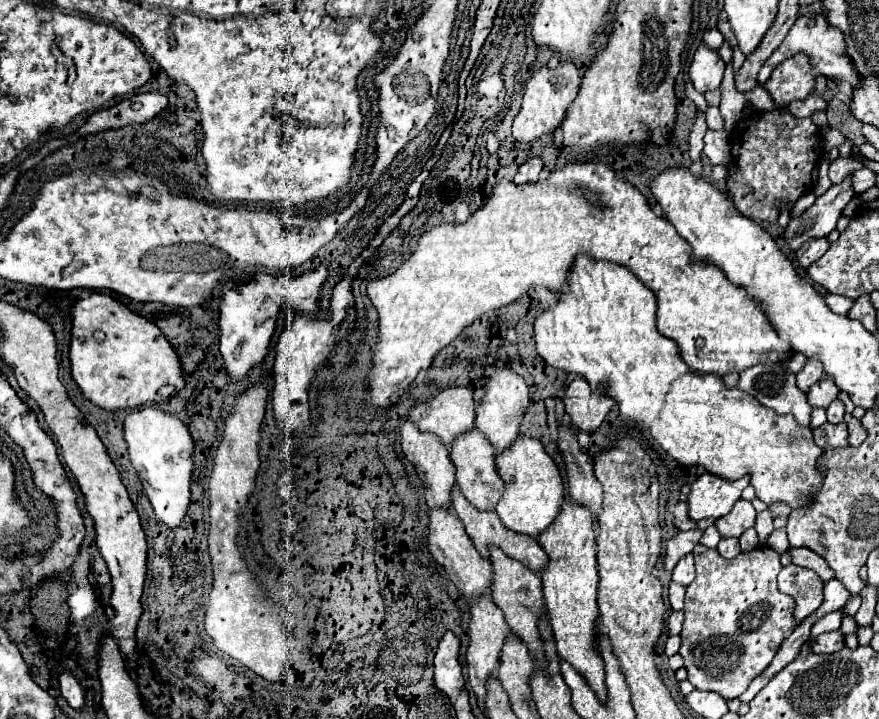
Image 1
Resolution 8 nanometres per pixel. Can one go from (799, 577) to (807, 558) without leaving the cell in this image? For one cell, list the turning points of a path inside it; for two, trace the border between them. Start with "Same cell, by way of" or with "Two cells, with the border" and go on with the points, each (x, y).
Two cells, with the border (792, 563), (813, 570), (823, 580), (823, 582)

